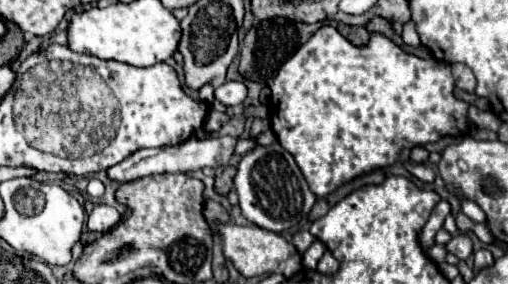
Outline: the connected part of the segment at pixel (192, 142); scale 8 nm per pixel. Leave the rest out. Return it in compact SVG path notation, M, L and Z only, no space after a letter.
M213 137L213 139L187 139L185 143L179 145L165 145L165 147L157 147L157 149L139 149L135 153L131 153L131 157L125 157L119 165L113 165L107 169L107 177L111 181L133 181L133 179L141 179L141 177L149 177L149 175L163 175L163 173L189 173L189 171L197 171L203 167L225 167L229 165L229 159L235 151L237 139L235 137Z

